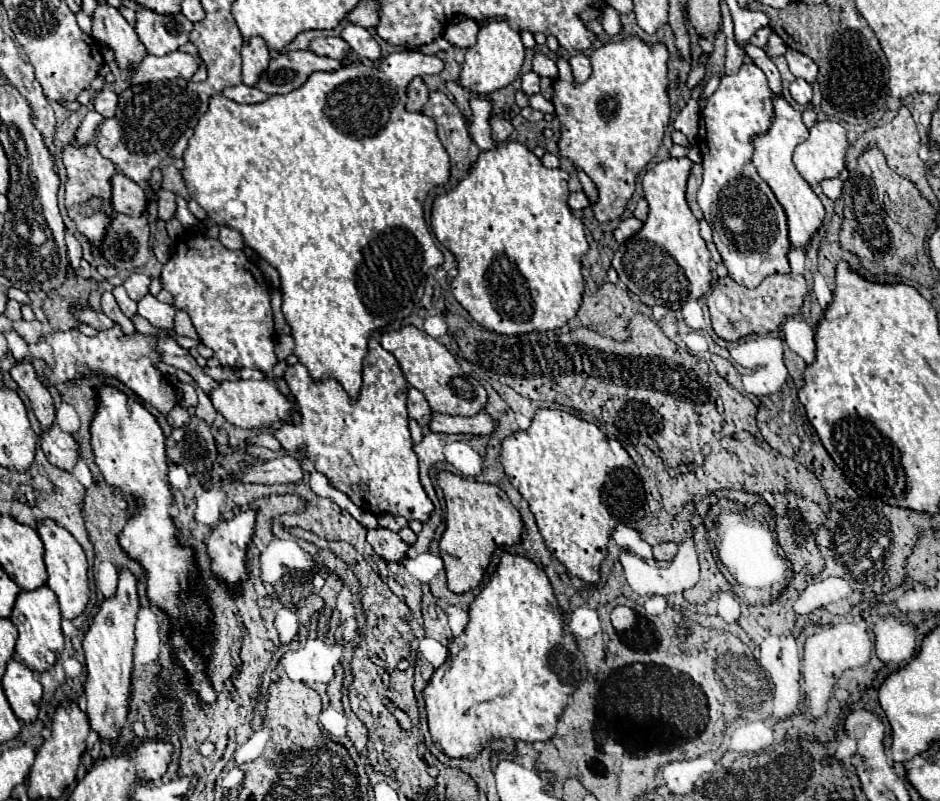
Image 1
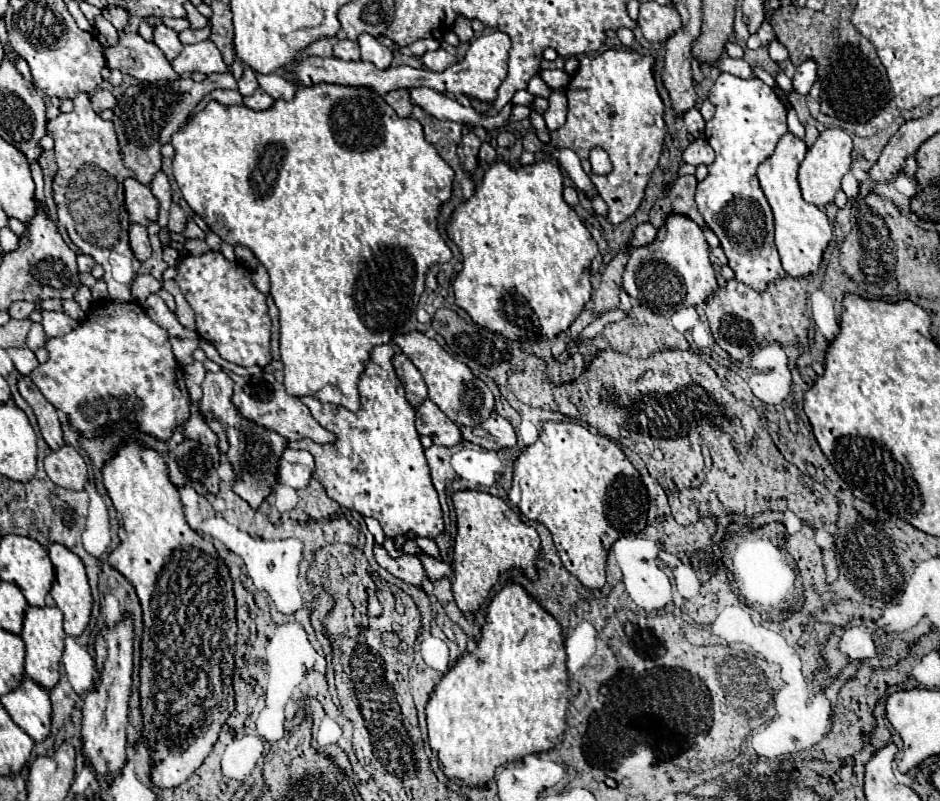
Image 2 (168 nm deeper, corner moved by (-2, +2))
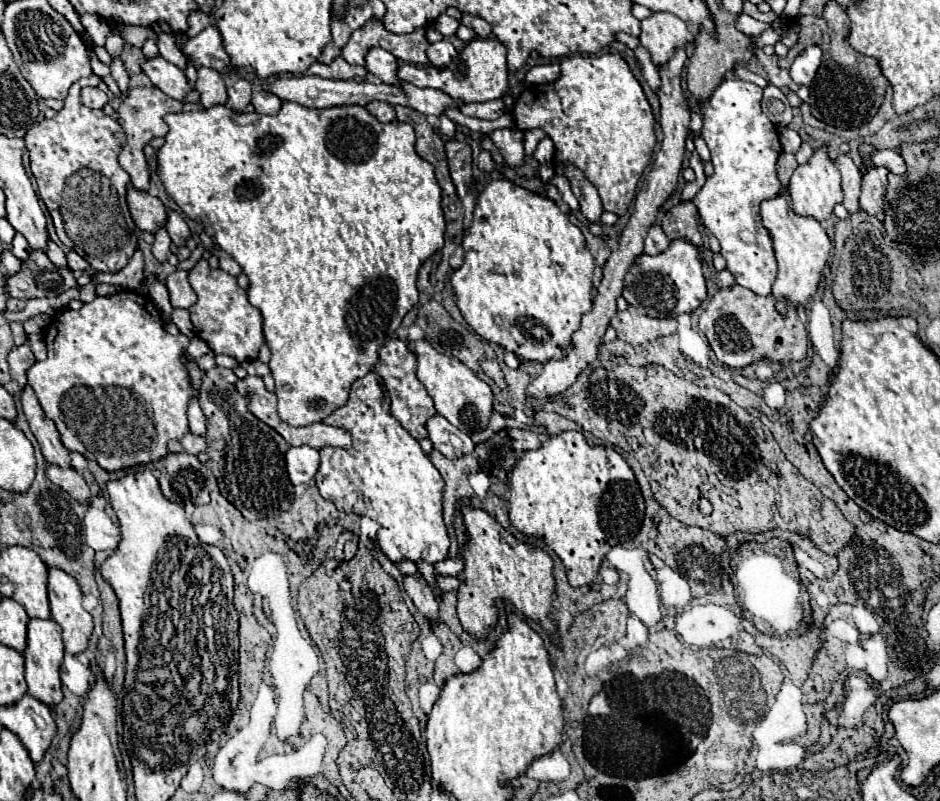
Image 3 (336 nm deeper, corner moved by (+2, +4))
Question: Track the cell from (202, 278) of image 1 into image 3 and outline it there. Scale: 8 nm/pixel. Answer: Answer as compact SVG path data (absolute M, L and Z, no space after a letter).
M200 260L190 270L190 284L198 294L198 302L190 308L196 336L200 336L216 354L232 356L238 362L254 360L264 344L262 314L248 302L246 290L236 284L236 278L220 268L212 270L206 260Z

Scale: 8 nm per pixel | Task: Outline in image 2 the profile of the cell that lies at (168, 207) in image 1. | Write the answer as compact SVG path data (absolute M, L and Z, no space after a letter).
M172 202L170 216L168 216L168 230L170 232L182 232L184 226L186 226L186 214L176 202Z

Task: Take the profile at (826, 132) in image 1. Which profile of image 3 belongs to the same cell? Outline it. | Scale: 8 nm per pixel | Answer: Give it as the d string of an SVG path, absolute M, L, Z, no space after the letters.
M820 148L812 154L810 162L804 166L798 166L794 170L794 174L790 176L788 182L790 188L790 198L792 198L792 208L794 212L798 212L798 216L810 216L818 222L826 222L832 212L834 206L842 202L842 188L840 188L840 172L838 168L832 164L832 160L826 154L826 148Z

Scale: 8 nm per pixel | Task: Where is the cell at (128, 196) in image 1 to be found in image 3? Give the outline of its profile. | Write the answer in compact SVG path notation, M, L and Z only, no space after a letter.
M128 188L128 208L140 230L156 234L166 224L166 208L160 198L150 196L148 192Z

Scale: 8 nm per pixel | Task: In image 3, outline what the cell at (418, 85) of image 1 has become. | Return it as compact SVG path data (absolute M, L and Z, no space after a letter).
M370 102L366 104L366 110L376 118L376 120L382 120L382 122L394 122L396 114L394 114L394 108L386 102Z

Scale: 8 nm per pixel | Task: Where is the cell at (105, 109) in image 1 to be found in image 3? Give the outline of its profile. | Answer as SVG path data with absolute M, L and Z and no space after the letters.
M82 88L80 100L88 108L102 108L108 102L108 96L100 88Z

